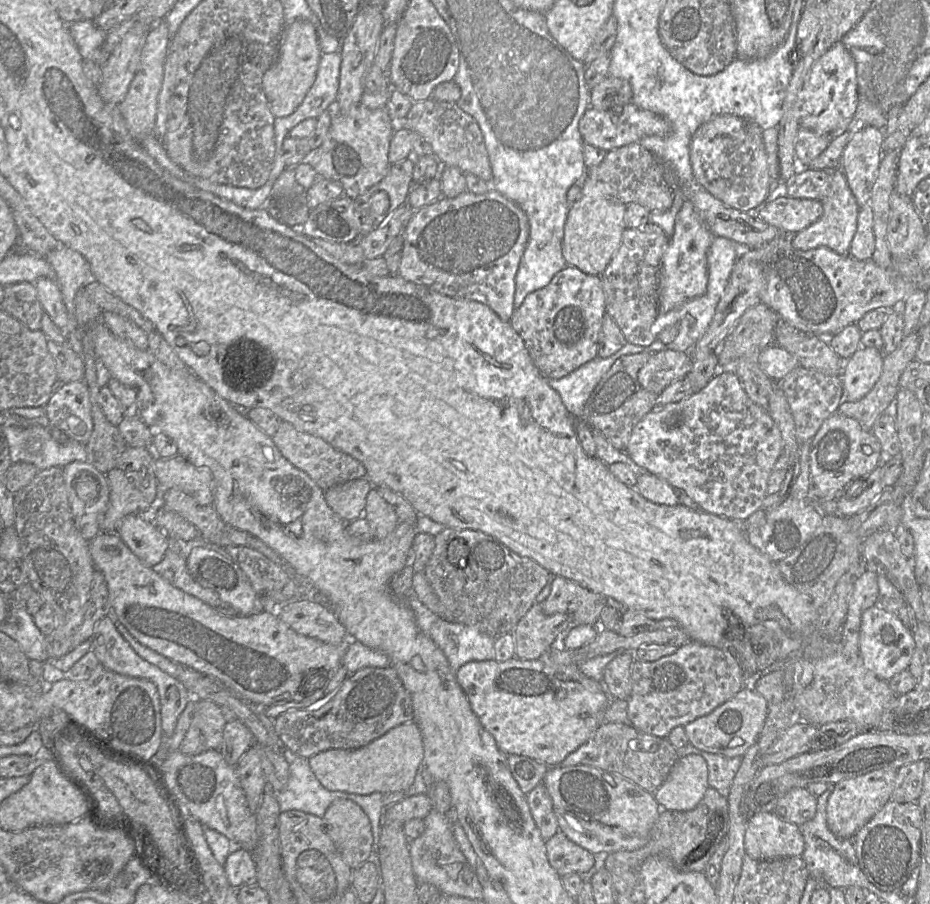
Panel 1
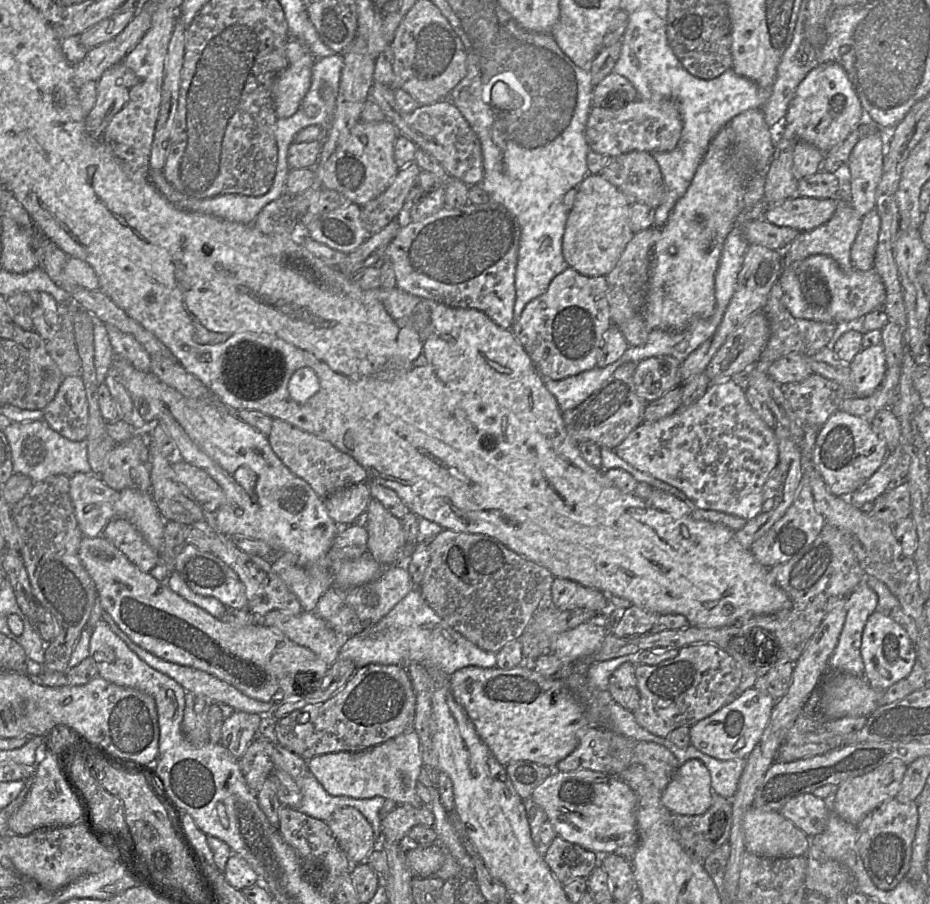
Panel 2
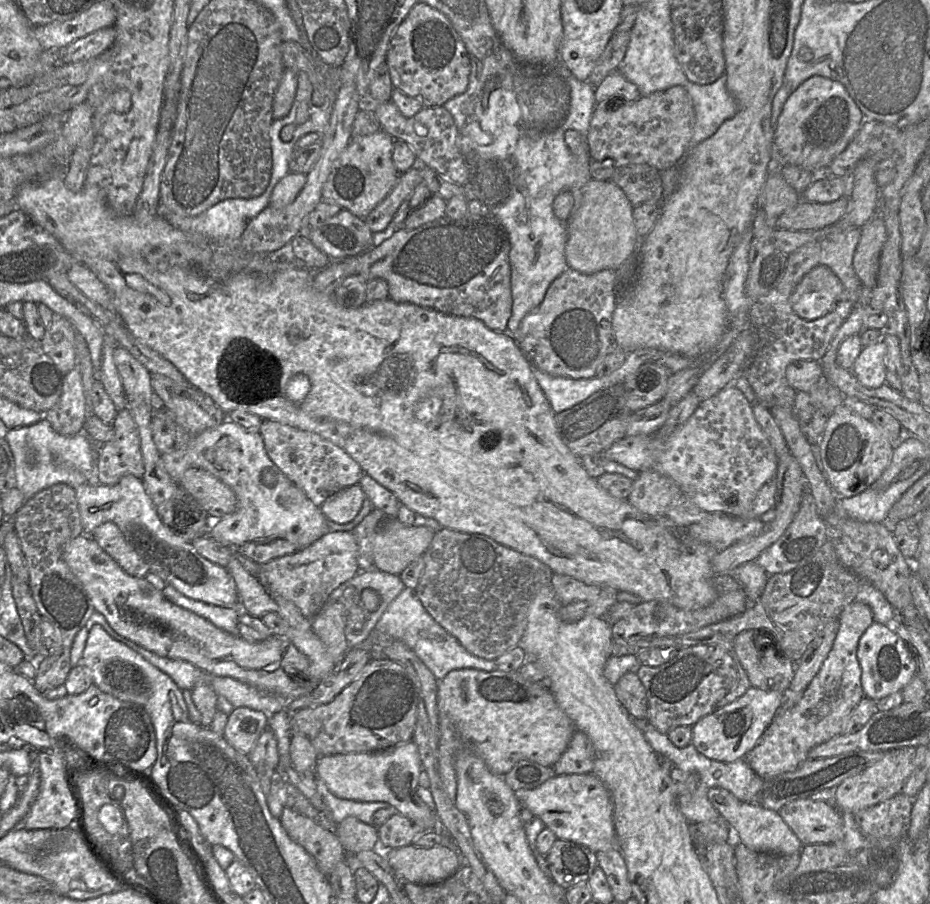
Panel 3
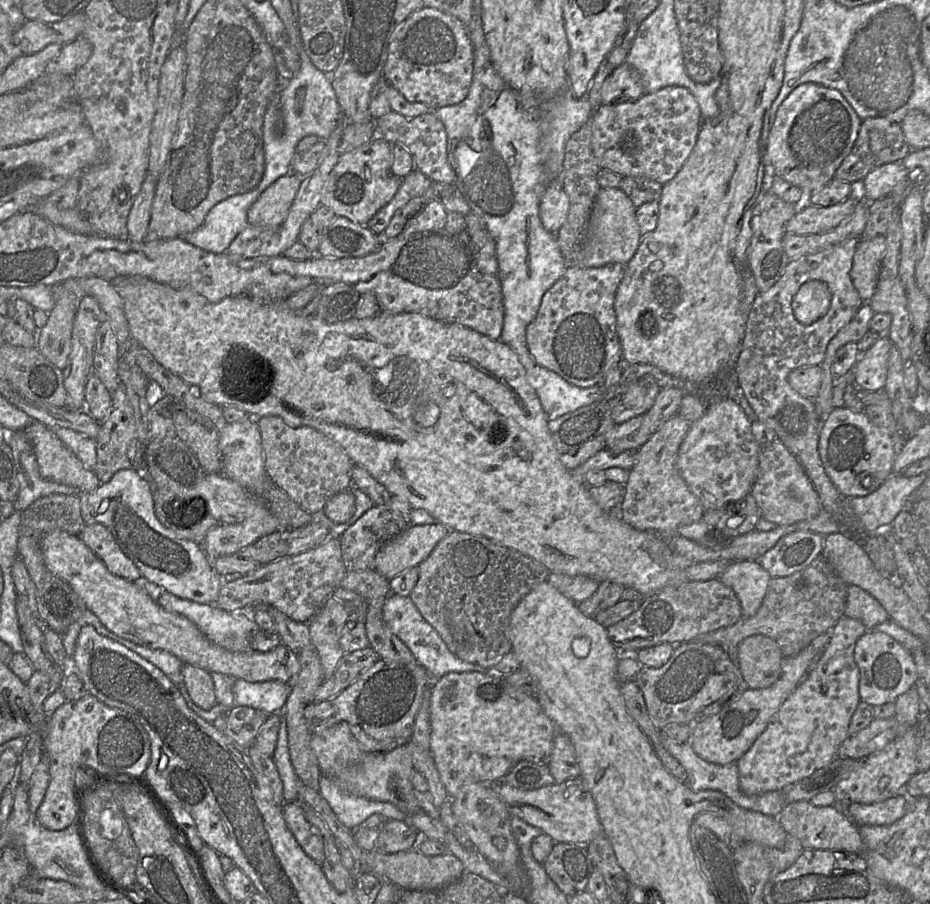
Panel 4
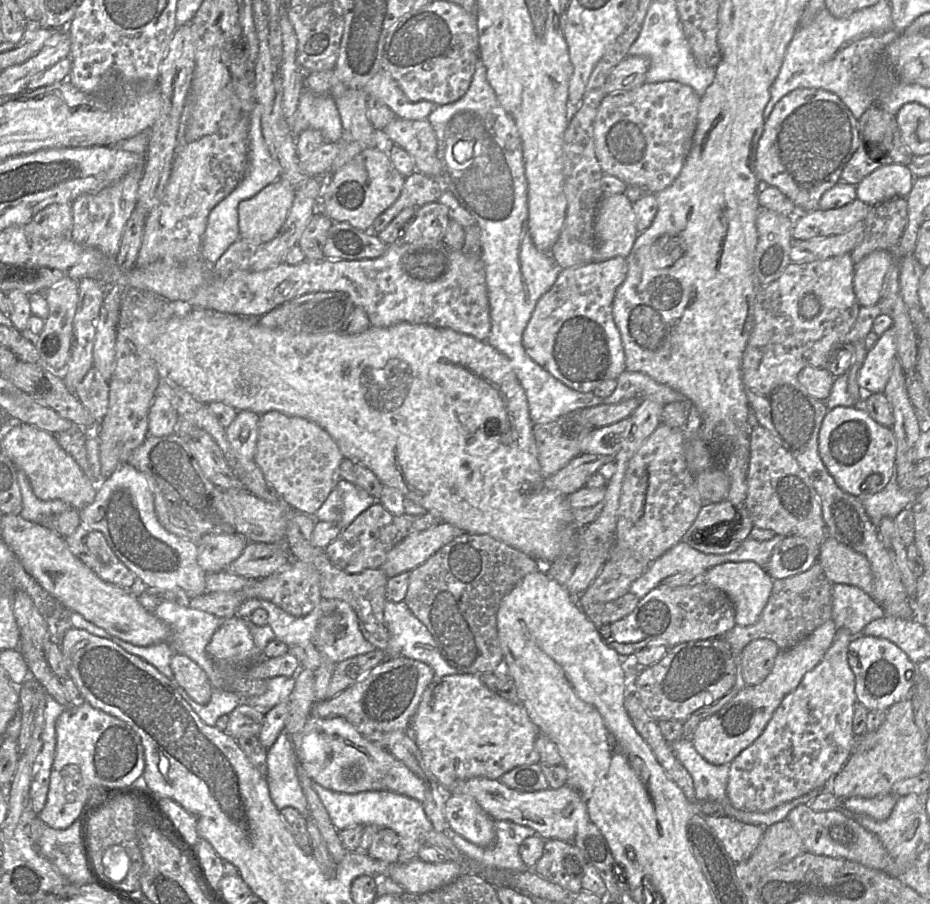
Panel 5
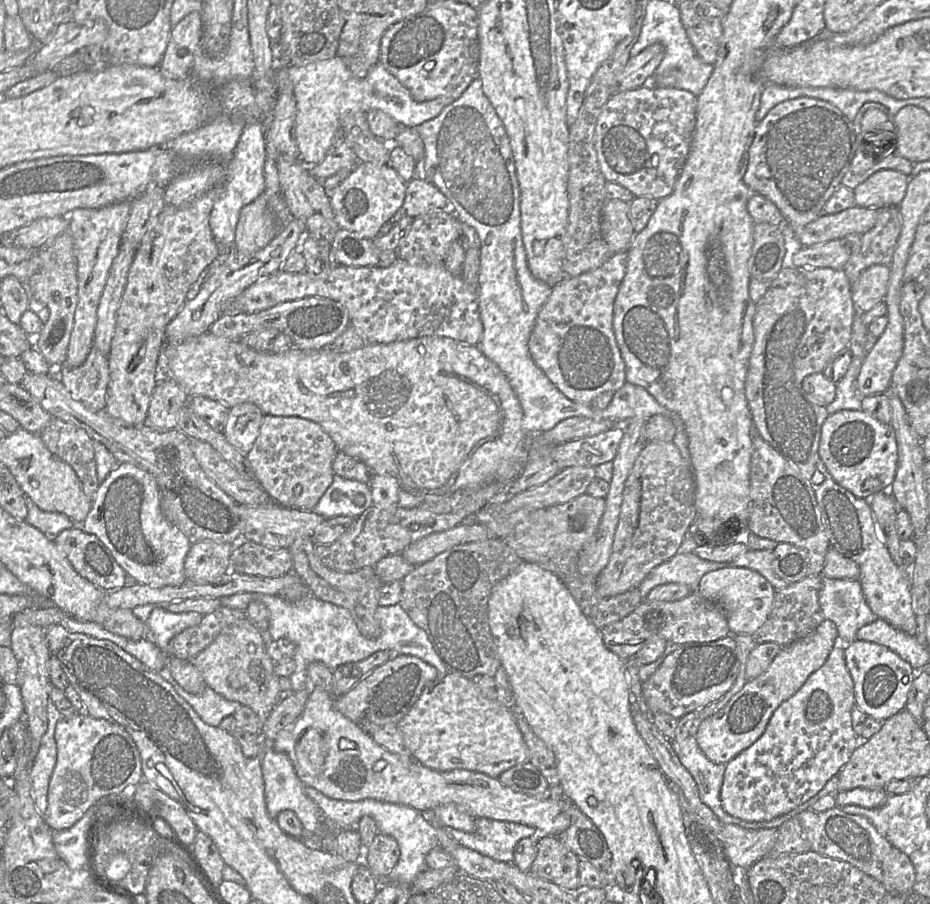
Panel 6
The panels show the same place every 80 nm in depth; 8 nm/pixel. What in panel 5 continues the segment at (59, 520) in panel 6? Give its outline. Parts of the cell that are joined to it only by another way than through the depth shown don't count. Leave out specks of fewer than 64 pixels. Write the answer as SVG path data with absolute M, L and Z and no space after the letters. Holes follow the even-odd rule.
M17 469L17 479L22 497L22 510L19 515L31 522L40 523L41 516L61 513L69 506L62 500L43 501L36 497L28 477L21 469Z

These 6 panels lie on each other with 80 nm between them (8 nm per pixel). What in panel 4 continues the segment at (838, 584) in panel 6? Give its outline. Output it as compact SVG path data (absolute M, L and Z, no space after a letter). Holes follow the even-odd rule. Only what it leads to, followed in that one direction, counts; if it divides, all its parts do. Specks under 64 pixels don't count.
M848 585L844 615L860 620L867 631L890 619L887 611L877 599L854 585Z

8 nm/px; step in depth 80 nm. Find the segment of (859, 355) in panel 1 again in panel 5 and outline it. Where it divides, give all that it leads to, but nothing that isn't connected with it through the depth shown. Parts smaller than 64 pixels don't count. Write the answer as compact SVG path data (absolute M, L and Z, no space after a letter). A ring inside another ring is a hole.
M891 327L883 332L874 347L867 351L859 370L858 386L865 394L884 391L896 357L895 332Z

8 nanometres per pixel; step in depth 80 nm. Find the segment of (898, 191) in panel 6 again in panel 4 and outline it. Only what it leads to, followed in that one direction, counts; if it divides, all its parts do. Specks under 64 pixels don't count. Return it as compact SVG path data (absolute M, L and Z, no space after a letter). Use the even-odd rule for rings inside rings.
M902 161L884 164L862 180L863 199L872 202L887 197L899 183L906 181L909 181L909 174Z

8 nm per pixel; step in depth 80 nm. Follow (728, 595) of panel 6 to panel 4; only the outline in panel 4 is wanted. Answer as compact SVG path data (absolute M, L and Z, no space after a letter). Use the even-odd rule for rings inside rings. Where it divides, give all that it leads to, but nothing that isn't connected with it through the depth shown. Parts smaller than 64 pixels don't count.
M756 560L730 562L719 580L738 597L742 617L752 617L762 604L771 577Z

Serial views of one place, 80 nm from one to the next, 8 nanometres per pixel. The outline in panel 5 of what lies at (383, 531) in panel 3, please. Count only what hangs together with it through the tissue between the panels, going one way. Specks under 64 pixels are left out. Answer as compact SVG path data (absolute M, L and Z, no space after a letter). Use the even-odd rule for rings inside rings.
M445 522L412 533L389 551L381 570L388 578L410 572L464 533L462 529Z

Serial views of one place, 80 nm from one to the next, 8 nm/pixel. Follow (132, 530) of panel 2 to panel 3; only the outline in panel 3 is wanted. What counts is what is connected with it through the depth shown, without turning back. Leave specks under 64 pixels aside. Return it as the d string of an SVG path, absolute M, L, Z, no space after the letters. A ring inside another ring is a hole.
M113 522L99 525L91 537L129 575L142 578L148 574L149 566L147 563L126 541L119 527Z

